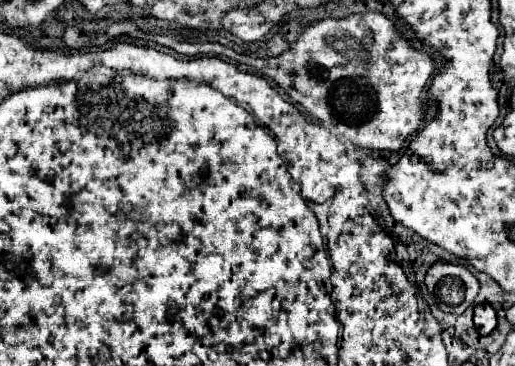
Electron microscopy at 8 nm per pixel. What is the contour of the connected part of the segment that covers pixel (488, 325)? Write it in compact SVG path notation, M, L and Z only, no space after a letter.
M488 302L476 304L476 308L474 308L474 326L476 326L478 334L482 334L482 336L488 336L496 328L496 312Z

